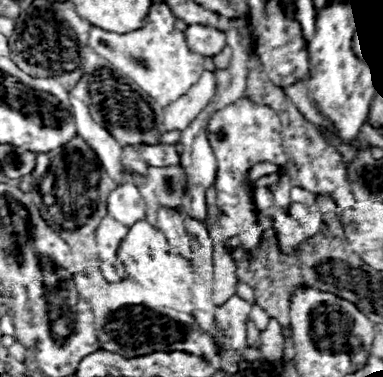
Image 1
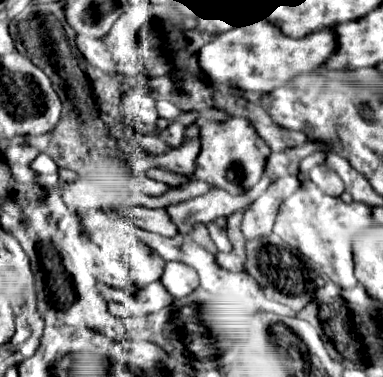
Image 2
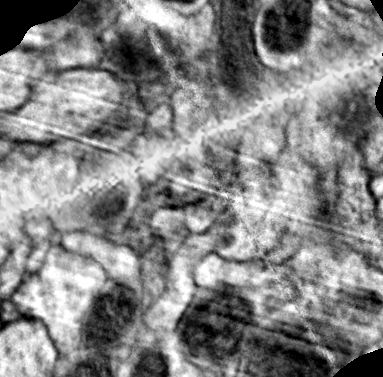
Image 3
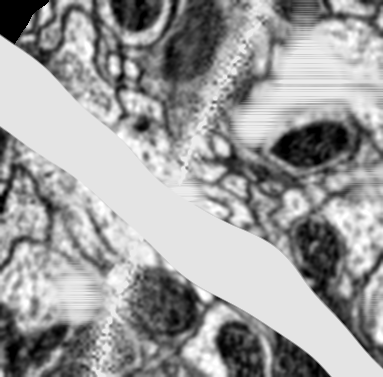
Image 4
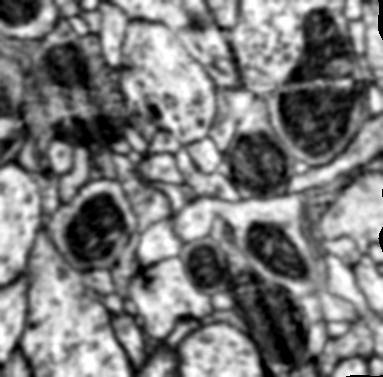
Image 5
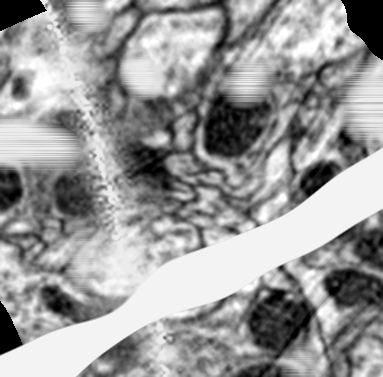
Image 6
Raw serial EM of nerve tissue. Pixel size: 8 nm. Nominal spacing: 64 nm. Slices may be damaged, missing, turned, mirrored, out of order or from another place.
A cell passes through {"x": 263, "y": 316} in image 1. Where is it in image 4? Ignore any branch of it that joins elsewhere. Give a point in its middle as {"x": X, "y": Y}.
{"x": 132, "y": 72}

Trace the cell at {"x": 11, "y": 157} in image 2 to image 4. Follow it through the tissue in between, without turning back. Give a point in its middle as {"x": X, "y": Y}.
{"x": 114, "y": 66}

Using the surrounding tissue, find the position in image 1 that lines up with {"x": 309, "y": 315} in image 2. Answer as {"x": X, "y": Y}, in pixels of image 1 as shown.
{"x": 73, "y": 82}

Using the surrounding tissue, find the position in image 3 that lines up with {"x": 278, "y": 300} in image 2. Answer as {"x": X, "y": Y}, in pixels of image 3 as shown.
{"x": 136, "y": 339}

